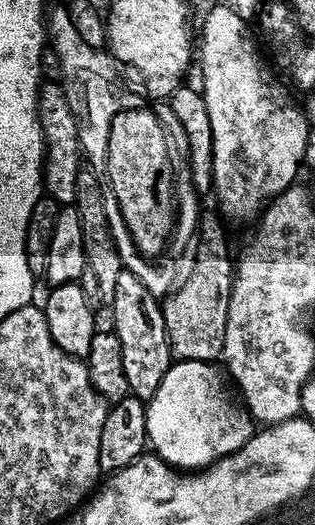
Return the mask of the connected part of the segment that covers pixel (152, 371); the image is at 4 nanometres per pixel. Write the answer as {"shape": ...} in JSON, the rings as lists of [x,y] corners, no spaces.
{"shape":[[[124,269],[121,276],[117,276],[117,292],[109,303],[109,310],[115,317],[113,329],[117,340],[121,340],[121,364],[125,364],[125,380],[129,380],[131,394],[150,400],[157,388],[161,388],[161,380],[173,361],[160,299],[151,294],[137,275]]]}

